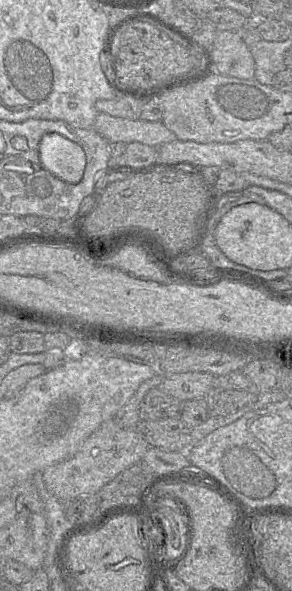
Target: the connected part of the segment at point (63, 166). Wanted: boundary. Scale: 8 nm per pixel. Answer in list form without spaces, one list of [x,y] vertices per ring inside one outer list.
[[[47,133],[39,143],[39,160],[44,169],[71,184],[81,181],[86,155],[83,148],[58,133]]]

